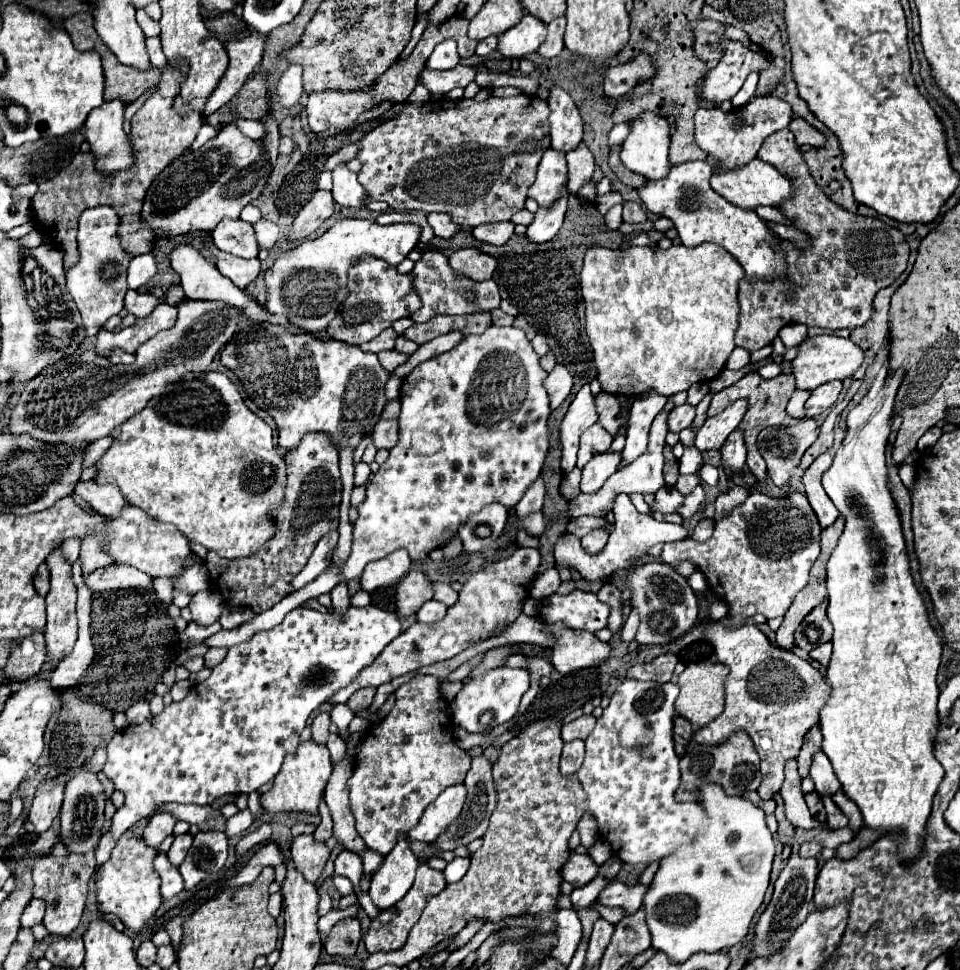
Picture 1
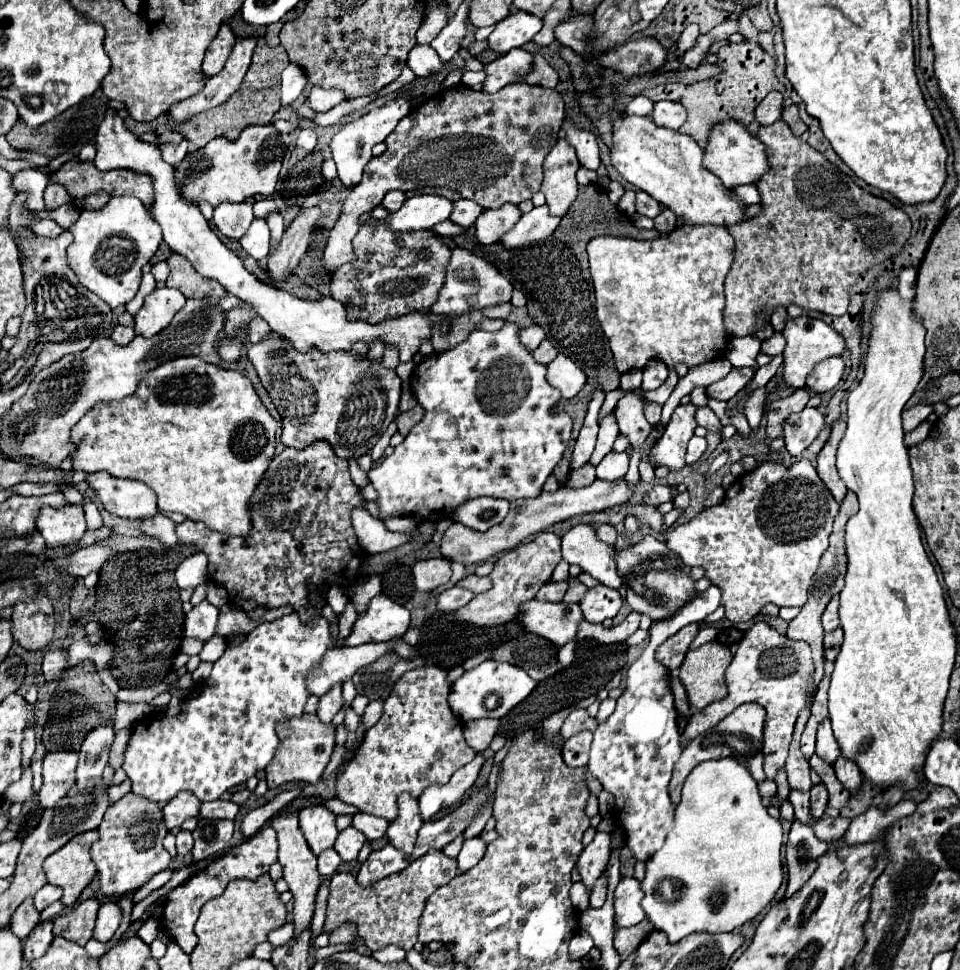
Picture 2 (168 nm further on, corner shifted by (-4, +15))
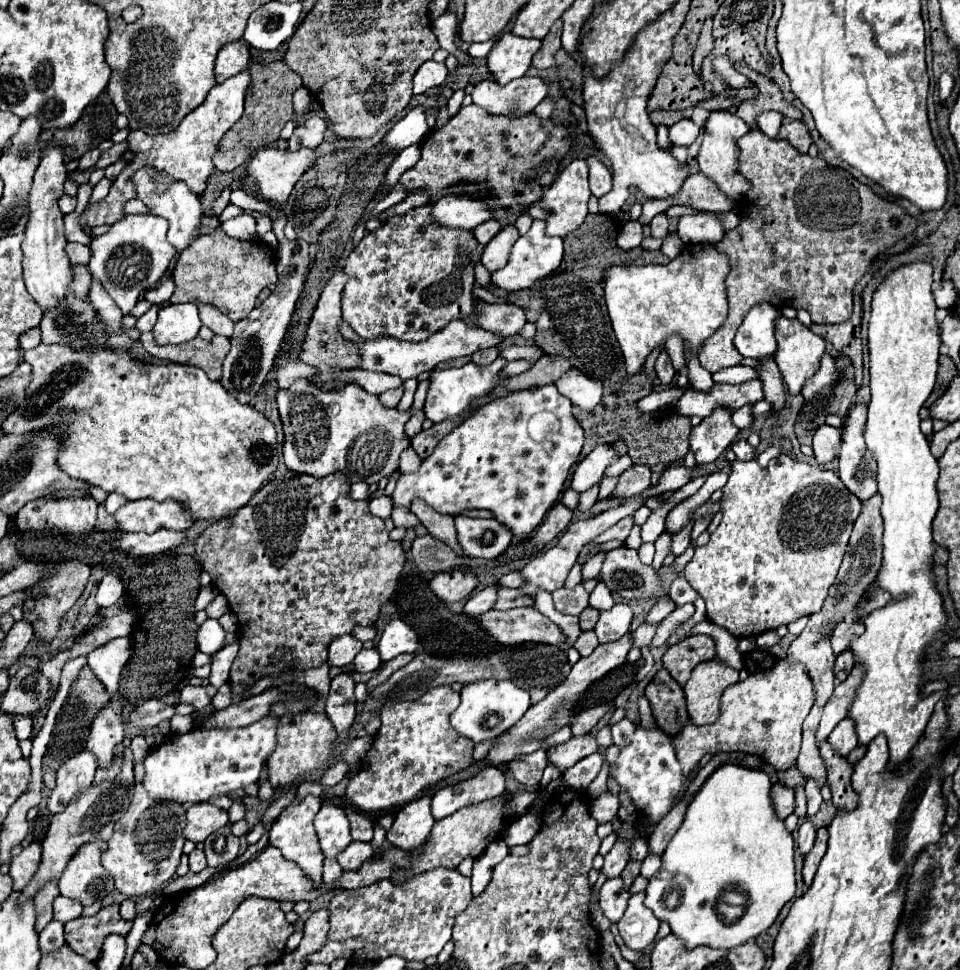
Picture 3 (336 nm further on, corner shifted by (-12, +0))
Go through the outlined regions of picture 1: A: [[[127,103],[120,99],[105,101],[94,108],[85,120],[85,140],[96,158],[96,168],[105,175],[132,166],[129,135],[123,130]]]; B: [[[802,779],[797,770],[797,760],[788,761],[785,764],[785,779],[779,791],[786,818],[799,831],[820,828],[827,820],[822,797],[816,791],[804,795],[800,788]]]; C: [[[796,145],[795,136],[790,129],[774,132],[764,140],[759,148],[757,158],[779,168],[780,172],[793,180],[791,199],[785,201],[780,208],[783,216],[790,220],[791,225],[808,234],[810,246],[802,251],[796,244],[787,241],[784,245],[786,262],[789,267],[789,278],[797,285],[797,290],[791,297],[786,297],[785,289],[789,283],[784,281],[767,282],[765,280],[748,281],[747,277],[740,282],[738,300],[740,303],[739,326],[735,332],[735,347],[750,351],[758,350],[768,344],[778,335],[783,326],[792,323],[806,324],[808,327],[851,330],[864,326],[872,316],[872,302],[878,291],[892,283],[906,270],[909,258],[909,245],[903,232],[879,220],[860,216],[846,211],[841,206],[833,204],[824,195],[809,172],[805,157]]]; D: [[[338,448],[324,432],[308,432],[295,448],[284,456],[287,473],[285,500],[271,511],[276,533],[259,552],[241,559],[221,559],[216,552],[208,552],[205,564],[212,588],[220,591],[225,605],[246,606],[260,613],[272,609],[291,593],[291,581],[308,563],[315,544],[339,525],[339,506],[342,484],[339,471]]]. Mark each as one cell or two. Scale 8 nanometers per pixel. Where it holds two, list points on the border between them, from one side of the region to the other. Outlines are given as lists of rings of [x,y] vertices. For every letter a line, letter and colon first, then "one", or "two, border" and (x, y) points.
A: one
B: two, border (805, 795), (804, 801), (808, 811), (819, 821), (823, 822)
C: one
D: one

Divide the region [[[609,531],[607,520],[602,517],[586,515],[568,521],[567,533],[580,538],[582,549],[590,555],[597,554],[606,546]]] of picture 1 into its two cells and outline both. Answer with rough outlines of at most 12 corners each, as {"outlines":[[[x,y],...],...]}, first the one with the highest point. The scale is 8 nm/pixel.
{"outlines":[[[586,515],[571,518],[567,533],[581,538],[593,529],[605,528],[607,520]],[[610,526],[593,529],[581,536],[582,549],[588,554],[602,551]]]}

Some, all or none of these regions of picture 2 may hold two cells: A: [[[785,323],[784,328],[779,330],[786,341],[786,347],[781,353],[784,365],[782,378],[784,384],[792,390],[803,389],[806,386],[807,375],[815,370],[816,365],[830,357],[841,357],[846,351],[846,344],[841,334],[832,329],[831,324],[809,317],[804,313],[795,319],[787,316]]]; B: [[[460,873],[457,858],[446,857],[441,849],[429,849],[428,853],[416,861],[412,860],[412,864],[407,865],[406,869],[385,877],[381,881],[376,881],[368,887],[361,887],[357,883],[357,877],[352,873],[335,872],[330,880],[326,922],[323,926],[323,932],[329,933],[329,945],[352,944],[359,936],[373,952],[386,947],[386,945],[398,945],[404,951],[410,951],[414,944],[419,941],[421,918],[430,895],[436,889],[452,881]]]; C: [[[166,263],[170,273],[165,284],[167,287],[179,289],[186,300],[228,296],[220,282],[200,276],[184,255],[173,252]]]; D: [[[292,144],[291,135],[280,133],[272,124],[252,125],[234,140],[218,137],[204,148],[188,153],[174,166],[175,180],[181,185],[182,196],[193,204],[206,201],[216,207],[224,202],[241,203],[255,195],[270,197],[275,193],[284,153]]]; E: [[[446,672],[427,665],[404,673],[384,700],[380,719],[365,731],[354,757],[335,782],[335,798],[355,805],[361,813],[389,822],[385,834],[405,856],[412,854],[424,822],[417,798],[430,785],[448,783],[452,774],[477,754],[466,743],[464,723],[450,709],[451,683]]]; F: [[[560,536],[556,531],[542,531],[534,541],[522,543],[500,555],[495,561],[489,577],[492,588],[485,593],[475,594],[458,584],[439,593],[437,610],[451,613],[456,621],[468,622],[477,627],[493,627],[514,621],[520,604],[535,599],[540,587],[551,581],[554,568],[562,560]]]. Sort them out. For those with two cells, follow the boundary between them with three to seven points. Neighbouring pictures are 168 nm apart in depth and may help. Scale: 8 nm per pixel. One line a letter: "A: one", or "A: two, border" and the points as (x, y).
A: one
B: two, border (329, 934), (345, 922), (351, 922), (356, 928), (358, 935)
C: one
D: one
E: two, border (416, 798), (409, 792), (403, 791), (396, 799), (397, 813), (389, 822)
F: two, border (475, 594), (468, 602), (451, 614)

